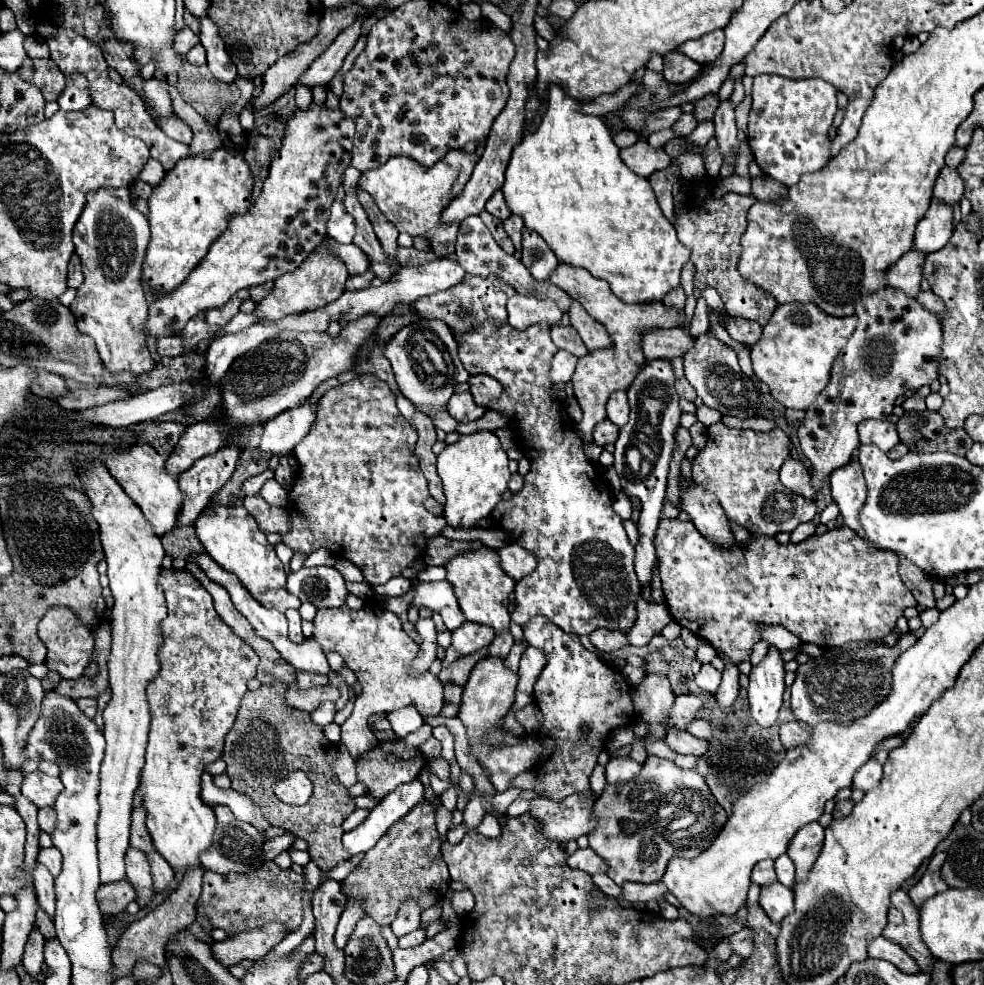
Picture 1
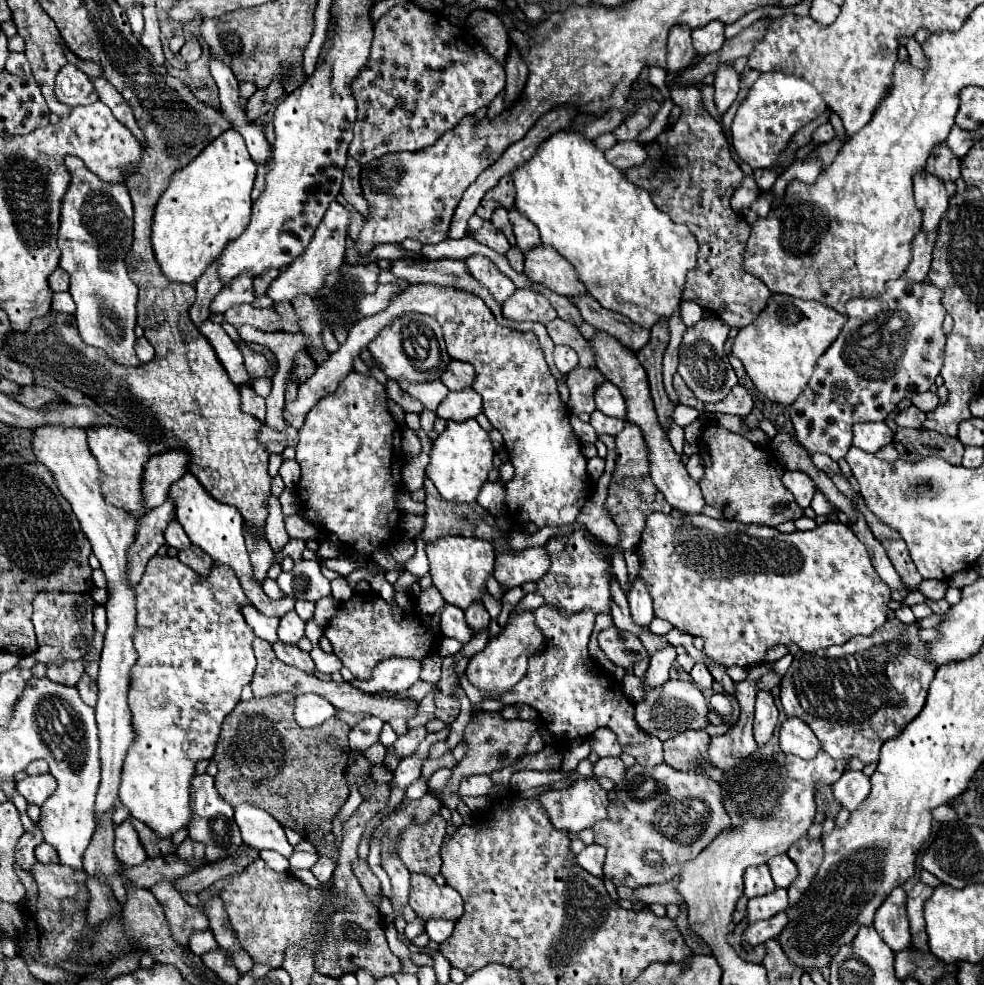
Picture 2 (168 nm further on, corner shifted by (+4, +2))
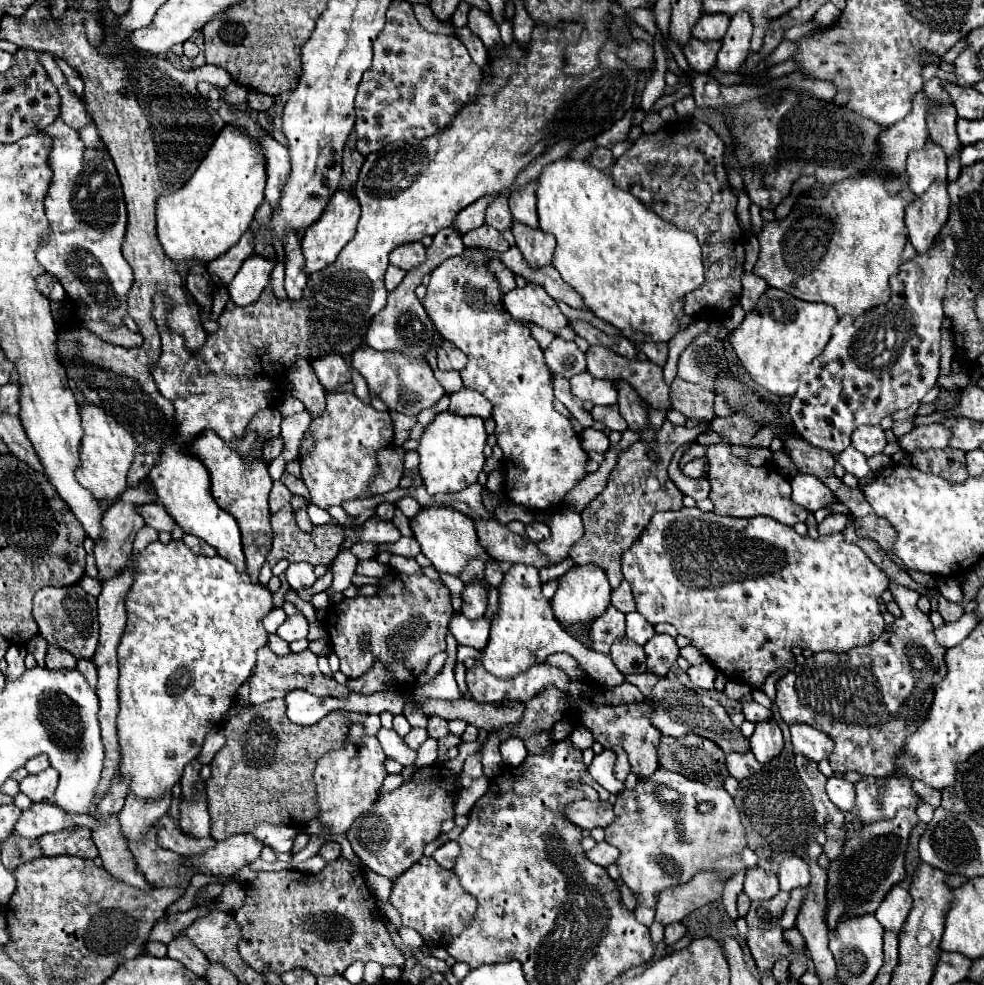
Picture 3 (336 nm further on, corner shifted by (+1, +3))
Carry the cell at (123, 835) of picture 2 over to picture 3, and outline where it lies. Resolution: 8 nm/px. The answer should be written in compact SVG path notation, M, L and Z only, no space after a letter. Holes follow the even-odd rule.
M130 791L124 809L118 813L124 837L126 839L142 837L152 823L156 823L162 815L166 815L170 801L172 801L172 793L164 793L164 799L160 801L140 801Z

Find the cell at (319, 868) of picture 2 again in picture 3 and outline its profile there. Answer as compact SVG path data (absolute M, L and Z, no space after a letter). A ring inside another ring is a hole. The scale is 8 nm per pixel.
M335 841L324 843L324 846L319 850L319 855L322 855L326 861L334 861L341 855L340 845Z

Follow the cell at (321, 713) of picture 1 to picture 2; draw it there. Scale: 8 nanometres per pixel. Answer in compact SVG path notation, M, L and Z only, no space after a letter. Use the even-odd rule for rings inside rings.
M305 694L297 698L295 706L295 720L303 728L313 728L323 724L327 718L335 716L335 708L331 706L329 700L317 696L317 694Z

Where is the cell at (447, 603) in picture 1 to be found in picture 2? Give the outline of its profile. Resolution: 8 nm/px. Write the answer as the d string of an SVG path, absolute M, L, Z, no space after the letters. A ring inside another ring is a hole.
M445 604L443 612L441 612L441 632L443 636L451 636L461 640L463 644L471 640L473 632L469 630L467 622L465 622L465 614L461 608L455 608L453 604Z

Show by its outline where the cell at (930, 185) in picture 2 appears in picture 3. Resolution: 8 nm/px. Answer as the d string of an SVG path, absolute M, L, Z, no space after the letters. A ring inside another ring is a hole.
M928 139L920 151L910 151L906 163L906 175L908 175L908 187L912 189L914 195L926 193L926 189L934 181L946 183L944 149L940 149L940 145Z

